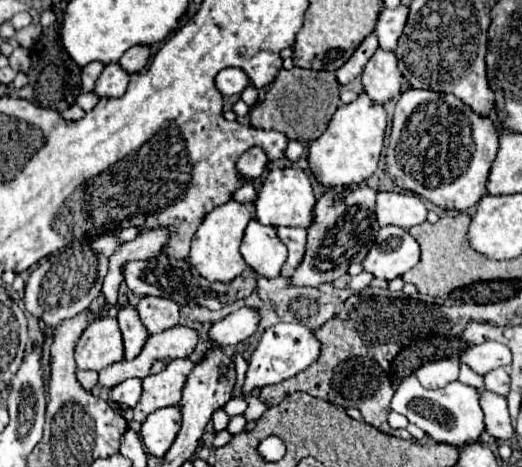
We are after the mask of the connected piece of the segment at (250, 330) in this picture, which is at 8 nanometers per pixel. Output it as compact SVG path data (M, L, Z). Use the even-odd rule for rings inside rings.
M244 306L228 314L224 320L212 324L210 338L218 346L234 346L254 336L258 330L258 324L260 324L260 312L256 312L256 308Z

